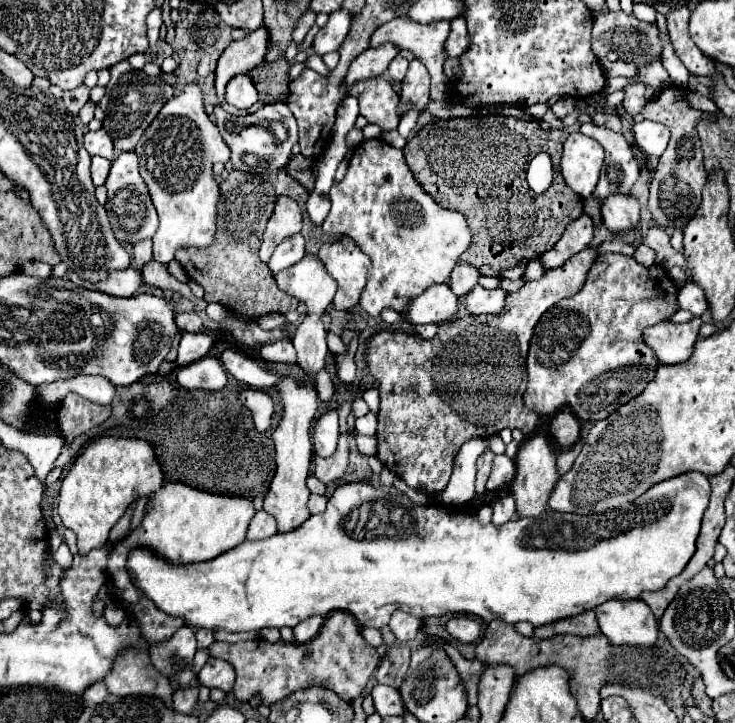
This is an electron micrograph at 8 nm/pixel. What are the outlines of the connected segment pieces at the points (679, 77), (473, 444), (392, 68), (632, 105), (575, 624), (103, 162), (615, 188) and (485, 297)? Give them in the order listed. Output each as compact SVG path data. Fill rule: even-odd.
M657 13L657 25L660 29L660 37L664 41L664 51L662 52L662 64L667 70L671 82L678 87L684 87L688 84L689 71L675 54L671 45L665 17Z
M494 435L490 441L484 441L482 437L478 439L470 439L466 441L456 459L454 459L454 473L450 477L450 483L446 485L446 489L440 493L442 505L464 505L468 503L474 495L474 483L476 483L476 459L490 447L490 451L494 451L496 455L502 455L506 451L504 441Z
M394 57L392 63L388 65L390 79L392 79L392 81L402 81L404 75L406 75L406 69L408 69L408 61L402 59L402 57Z
M636 73L636 75L630 79L630 83L624 87L622 107L624 107L624 111L626 111L630 117L638 115L638 113L642 111L642 107L646 105L646 95L644 95L646 89L648 89L648 85L638 81L638 73Z
M586 611L578 617L570 617L570 619L562 619L544 627L534 629L534 637L536 639L550 639L556 635L580 635L580 637L592 637L594 633L600 633L598 629L598 619L594 611Z
M92 157L92 181L94 185L104 185L106 183L106 173L110 171L112 161L104 157Z
M594 123L580 125L580 133L596 139L606 149L604 169L600 173L600 181L596 185L594 195L600 201L604 201L612 193L628 195L640 175L640 169L638 169L638 163L632 155L632 149L630 149L626 137L620 133L614 133L610 129L598 127Z
M476 285L476 287L466 295L464 305L468 307L468 311L470 311L472 315L480 315L480 313L486 313L486 315L492 313L492 315L496 315L496 313L500 313L500 311L504 309L508 295L510 295L510 293L504 291L504 289L490 289L490 291L488 291L488 289Z

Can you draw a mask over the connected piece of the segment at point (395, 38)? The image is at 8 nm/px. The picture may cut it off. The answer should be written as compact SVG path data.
M400 17L400 19L388 21L386 25L380 25L374 31L374 37L370 39L370 47L378 47L378 45L384 45L384 43L394 43L398 49L412 51L430 71L430 77L432 77L430 99L444 101L444 99L448 99L448 93L450 93L450 81L442 73L442 65L444 65L444 59L446 59L444 41L448 37L448 31L450 31L450 23L448 21L436 21L436 23L430 23L430 25L418 25L418 23L412 23L412 21L406 21L406 19Z

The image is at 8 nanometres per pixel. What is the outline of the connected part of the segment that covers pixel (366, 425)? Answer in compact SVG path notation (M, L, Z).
M368 413L364 417L356 419L356 433L364 433L364 435L374 435L376 433L376 415Z

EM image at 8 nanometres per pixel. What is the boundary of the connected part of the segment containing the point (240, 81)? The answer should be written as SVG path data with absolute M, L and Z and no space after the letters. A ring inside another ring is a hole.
M242 73L230 79L226 85L226 103L238 107L238 109L248 109L258 101L258 93L254 89L254 83L250 81L250 75Z

